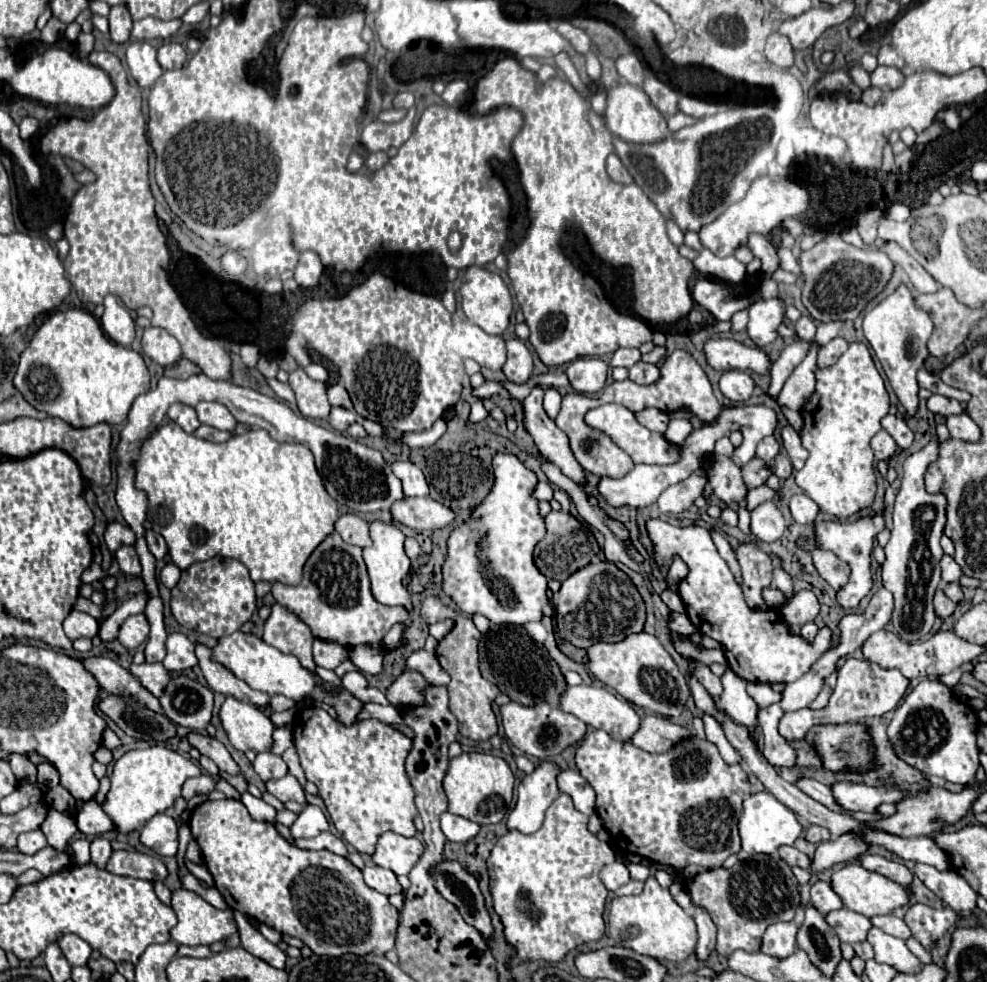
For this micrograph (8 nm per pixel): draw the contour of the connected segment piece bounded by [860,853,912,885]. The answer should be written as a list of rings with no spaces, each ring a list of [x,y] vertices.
[[[866,853],[866,855],[860,857],[860,865],[864,869],[876,871],[876,873],[880,873],[880,875],[884,875],[884,877],[900,883],[900,885],[910,885],[912,883],[912,873],[910,873],[908,867],[904,867],[902,863],[890,861],[886,857],[882,857],[882,855],[870,855],[870,853]]]

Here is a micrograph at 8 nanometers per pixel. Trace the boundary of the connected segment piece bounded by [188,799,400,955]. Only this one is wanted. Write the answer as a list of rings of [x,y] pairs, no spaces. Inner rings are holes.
[[[238,799],[204,801],[190,813],[188,825],[194,841],[200,845],[204,865],[212,873],[216,889],[222,893],[232,911],[240,911],[242,915],[266,923],[280,933],[298,937],[316,955],[384,955],[394,947],[400,917],[398,909],[390,905],[386,895],[370,889],[362,879],[362,871],[346,857],[334,855],[326,849],[298,849],[296,845],[282,839],[272,823],[254,821],[244,803]]]

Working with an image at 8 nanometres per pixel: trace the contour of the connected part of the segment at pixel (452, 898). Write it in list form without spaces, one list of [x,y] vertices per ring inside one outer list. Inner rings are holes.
[[[442,861],[432,873],[436,877],[436,889],[444,899],[458,907],[464,921],[476,927],[484,939],[492,937],[490,913],[484,907],[484,895],[480,893],[476,879],[456,861]]]

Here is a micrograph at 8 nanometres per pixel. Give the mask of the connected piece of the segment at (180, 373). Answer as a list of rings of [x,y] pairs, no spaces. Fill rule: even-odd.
[[[182,357],[182,361],[178,361],[178,365],[174,365],[174,369],[164,369],[166,377],[178,377],[178,379],[190,377],[194,373],[200,373],[200,369],[192,361],[188,361],[186,357]]]

